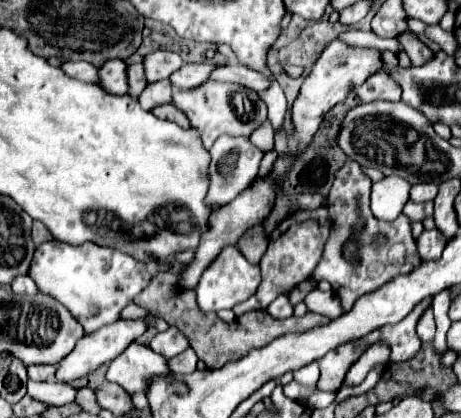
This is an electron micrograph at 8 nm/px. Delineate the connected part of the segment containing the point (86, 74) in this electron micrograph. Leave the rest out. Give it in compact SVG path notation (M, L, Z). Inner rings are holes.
M63 62L61 70L81 82L97 82L97 68L87 62Z

